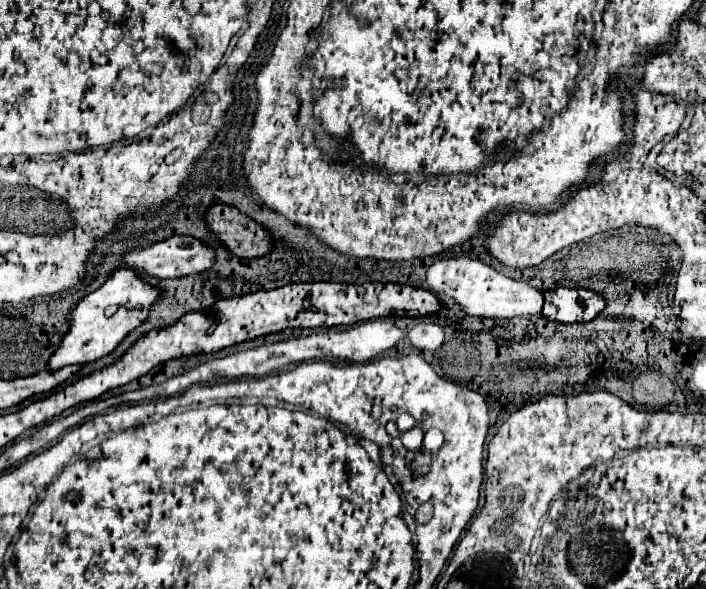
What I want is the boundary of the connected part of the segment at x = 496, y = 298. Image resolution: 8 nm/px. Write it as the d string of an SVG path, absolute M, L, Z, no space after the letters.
M453 257L453 259L439 259L427 269L427 285L435 295L447 295L467 315L477 317L491 317L491 319L511 319L519 315L533 315L539 313L543 307L543 295L541 291L521 283L513 281L501 273L497 273L493 267L481 263L479 259L469 257Z

